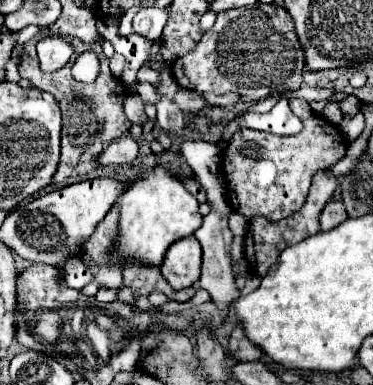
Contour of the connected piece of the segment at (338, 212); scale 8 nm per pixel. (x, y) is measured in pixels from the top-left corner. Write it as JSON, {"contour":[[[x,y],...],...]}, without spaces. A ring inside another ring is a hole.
{"contour":[[[329,202],[319,216],[319,224],[321,224],[323,232],[333,230],[335,226],[339,226],[345,220],[347,220],[347,212],[345,212],[345,206],[341,202]]]}

